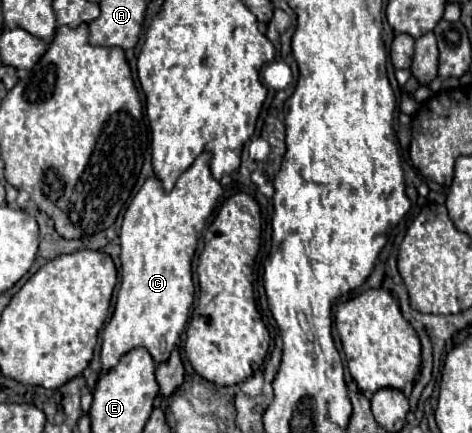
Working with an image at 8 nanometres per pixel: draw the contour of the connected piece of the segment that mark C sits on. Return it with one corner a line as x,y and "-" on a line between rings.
201,154
191,168
187,168
179,180
175,182
171,192
161,190
161,182
151,176
143,188
137,192
135,200
129,204
123,226
121,226
121,288
117,292
117,304
109,324
103,328
103,344
101,344
101,368
107,372
117,366
119,358
129,350
143,346
155,360
155,364
163,364
169,360
187,320
189,310
195,300
195,286
191,276
191,260
197,250
197,234
203,232
207,218
211,216
223,188
217,180
213,180
209,172
211,154

